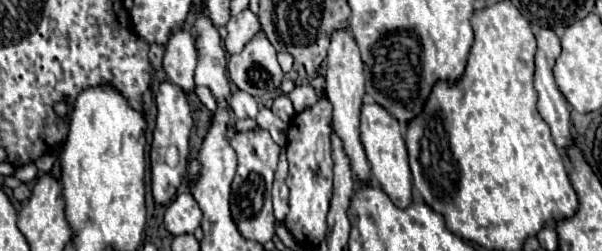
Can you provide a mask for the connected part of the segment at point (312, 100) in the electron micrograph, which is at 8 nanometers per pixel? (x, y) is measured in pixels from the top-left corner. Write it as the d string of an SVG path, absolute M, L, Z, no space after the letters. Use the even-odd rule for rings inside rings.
M303 80L303 82L297 82L297 86L295 86L295 90L289 94L289 98L291 98L295 110L301 112L301 110L305 110L305 108L309 108L309 106L315 106L323 96L317 94L317 90L311 86L309 80Z

